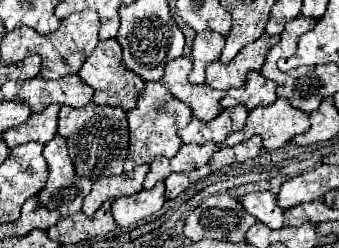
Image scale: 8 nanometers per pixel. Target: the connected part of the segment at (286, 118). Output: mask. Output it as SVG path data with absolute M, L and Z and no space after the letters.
M280 98L270 106L260 106L258 110L250 110L248 122L244 130L230 134L226 138L226 146L236 146L250 136L258 134L262 136L262 146L268 152L274 152L282 148L286 142L290 142L294 136L306 132L310 128L308 114L292 108L288 102L282 102Z

